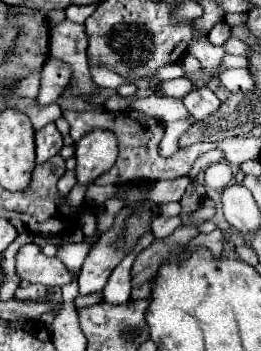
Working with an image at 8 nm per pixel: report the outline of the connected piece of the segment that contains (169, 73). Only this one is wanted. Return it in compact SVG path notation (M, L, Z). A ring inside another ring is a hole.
M177 63L167 65L167 67L159 69L159 79L161 79L161 81L175 79L175 77L183 77L183 75L187 75L187 73L183 70L183 67L181 67L181 65L177 65Z

